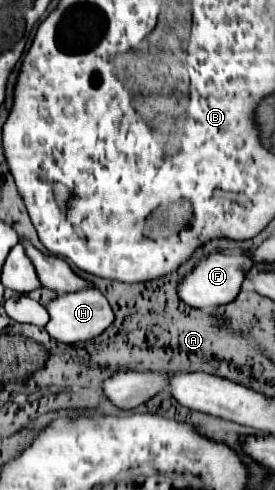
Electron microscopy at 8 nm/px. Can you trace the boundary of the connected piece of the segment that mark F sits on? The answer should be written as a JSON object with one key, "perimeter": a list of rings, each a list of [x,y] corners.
{"perimeter":[[[210,253],[206,257],[202,257],[180,281],[178,281],[178,289],[176,295],[180,301],[184,301],[190,307],[196,309],[204,309],[204,311],[212,311],[220,305],[226,305],[230,301],[234,301],[234,297],[238,295],[242,281],[244,281],[244,273],[242,269],[248,269],[254,261],[244,257],[244,255],[222,255],[222,253]]]}

